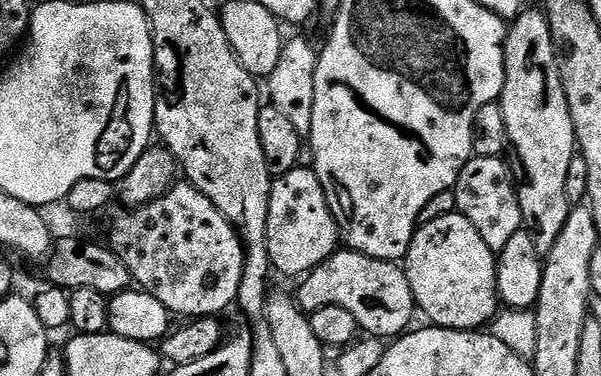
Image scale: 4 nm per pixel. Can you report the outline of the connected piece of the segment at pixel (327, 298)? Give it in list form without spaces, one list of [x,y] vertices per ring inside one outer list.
[[[339,250],[324,264],[307,273],[300,284],[303,285],[299,288],[297,303],[304,312],[316,312],[321,306],[345,306],[345,310],[357,318],[360,329],[372,337],[398,338],[412,327],[411,319],[417,316],[407,273],[390,260]]]

